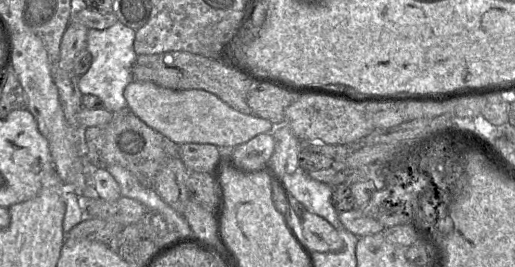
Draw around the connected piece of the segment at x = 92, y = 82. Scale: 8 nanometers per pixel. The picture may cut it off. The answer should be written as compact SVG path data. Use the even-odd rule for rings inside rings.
M117 21L107 29L89 29L87 33L86 48L92 56L92 63L89 70L79 77L78 86L82 94L93 94L100 97L105 109L111 112L120 111L128 106L124 90L133 81L132 70L137 59L133 47L135 31Z

